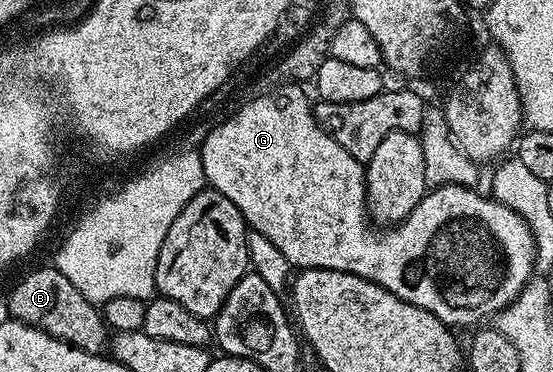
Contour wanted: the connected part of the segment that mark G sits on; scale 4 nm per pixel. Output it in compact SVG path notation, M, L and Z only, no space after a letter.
M288 82L280 88L273 88L270 92L265 92L262 96L254 95L242 106L238 112L233 112L225 121L214 123L213 129L207 134L205 141L199 146L199 155L203 162L203 174L205 175L208 187L215 189L223 198L231 198L235 206L243 214L246 225L252 231L263 234L283 253L283 258L287 258L294 269L302 268L326 268L327 270L339 270L340 272L350 272L364 280L375 282L383 286L383 290L391 290L403 302L411 302L411 306L419 306L419 310L427 310L427 314L435 314L444 324L448 324L450 329L465 328L468 324L472 326L480 325L488 318L496 317L498 312L502 312L516 296L523 291L535 272L535 245L533 242L533 232L530 230L525 219L515 210L503 206L492 195L480 196L473 186L464 184L443 184L433 186L426 191L425 197L407 214L407 218L396 226L372 226L369 215L369 205L365 202L365 170L366 165L362 161L351 158L331 134L327 134L321 128L321 123L317 121L314 105L309 105L309 96L304 92L302 85L297 82Z

